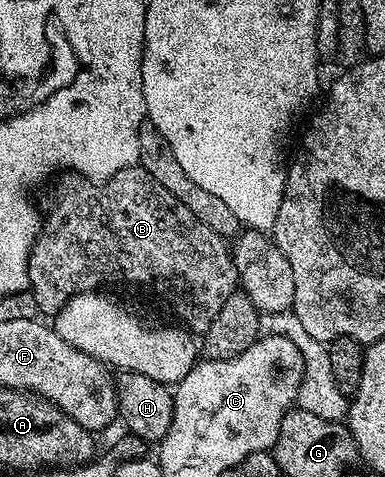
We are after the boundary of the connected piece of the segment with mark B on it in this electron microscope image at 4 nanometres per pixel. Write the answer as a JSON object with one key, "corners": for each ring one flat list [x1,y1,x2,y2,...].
{"corners":[[139,166,119,170,109,180,92,182,84,176,65,174,57,184,57,201,44,217,41,231,29,255,29,287,38,313,56,314,63,305,80,292,100,289,101,284,117,284,126,280,129,284,146,284,154,288,169,303,169,308,178,316,180,323,190,333,204,334,211,322,219,315,223,302,238,291,237,268,226,241,215,230,203,226,171,194,163,190,147,170]]}

